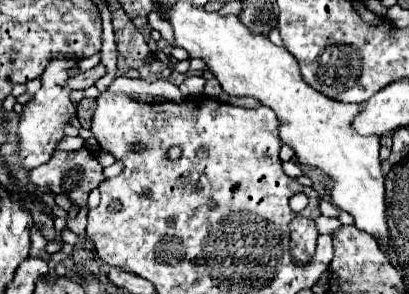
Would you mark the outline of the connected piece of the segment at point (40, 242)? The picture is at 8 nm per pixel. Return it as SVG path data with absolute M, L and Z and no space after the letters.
M32 227L32 251L30 251L30 255L32 257L42 257L42 259L50 259L50 255L44 251L44 247L46 247L46 239L40 235L40 231L36 229L36 227Z

